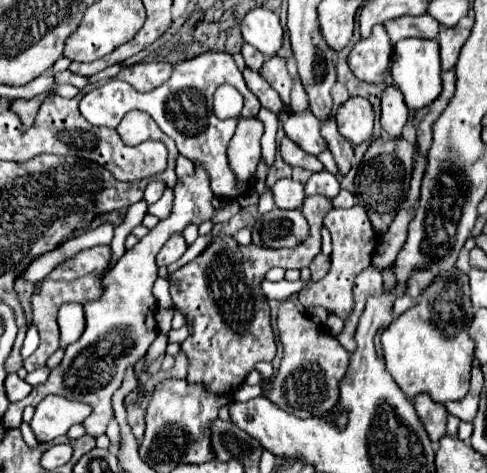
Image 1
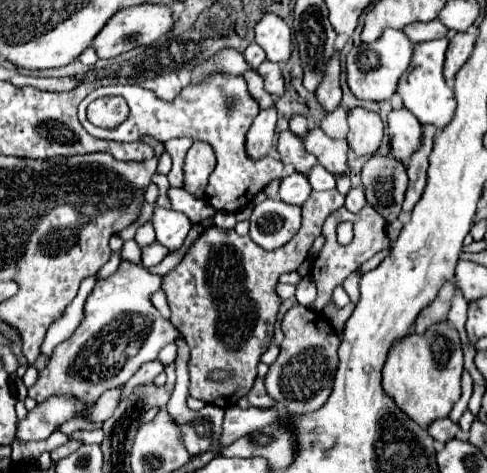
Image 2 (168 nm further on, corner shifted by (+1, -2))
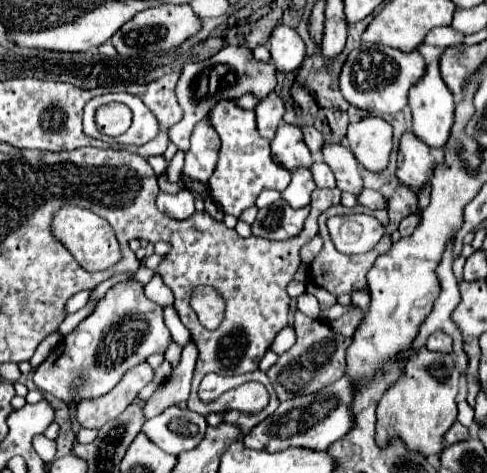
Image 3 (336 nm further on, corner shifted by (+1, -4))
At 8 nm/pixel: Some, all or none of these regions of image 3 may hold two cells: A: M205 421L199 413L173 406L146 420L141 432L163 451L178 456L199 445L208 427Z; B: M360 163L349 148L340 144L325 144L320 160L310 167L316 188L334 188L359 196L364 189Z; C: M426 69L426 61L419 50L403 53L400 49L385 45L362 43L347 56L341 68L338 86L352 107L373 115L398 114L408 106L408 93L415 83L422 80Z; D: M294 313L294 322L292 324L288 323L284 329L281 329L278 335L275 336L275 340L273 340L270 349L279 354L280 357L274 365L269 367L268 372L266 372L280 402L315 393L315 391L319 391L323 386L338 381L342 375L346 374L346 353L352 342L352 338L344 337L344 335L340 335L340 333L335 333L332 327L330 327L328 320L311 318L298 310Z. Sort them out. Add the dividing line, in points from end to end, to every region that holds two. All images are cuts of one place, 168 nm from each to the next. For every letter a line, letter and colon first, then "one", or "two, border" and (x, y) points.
A: one
B: two, border (319, 160), (323, 161), (333, 173), (336, 185)
C: one
D: two, border (292, 324), (295, 340), (287, 350), (279, 355)

